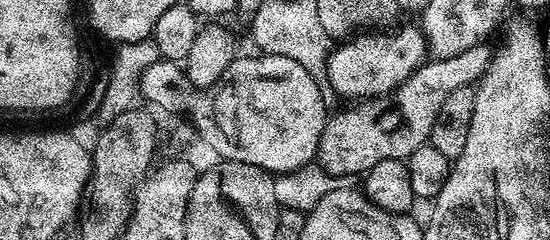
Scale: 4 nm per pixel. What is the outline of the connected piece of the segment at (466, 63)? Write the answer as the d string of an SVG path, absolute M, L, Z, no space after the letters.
M484 41L473 45L473 49L457 53L457 57L432 58L391 94L348 106L351 107L348 111L339 111L336 115L334 112L320 136L318 166L331 175L359 177L381 161L407 160L430 140L433 121L437 121L437 113L441 113L445 97L462 87L478 84L490 70L493 50L489 44Z

